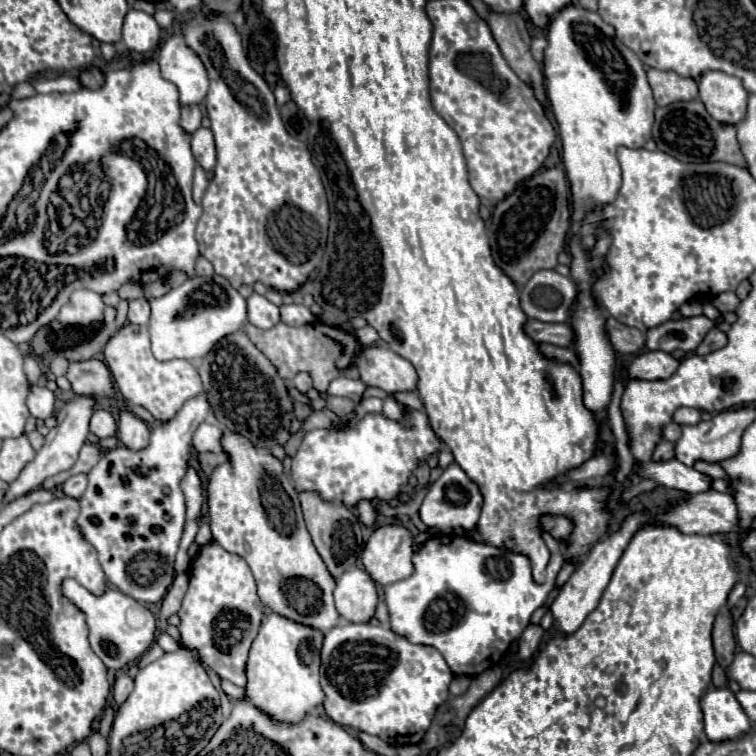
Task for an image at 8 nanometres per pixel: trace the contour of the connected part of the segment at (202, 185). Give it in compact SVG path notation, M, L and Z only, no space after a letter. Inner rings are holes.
M195 165L195 175L193 175L193 199L195 199L195 203L201 203L207 185L209 185L207 173L199 165Z

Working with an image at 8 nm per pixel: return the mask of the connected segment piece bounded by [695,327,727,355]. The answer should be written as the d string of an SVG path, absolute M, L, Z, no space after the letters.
M713 327L707 335L705 335L705 339L703 339L703 343L697 347L697 355L707 355L707 353L711 353L711 351L717 351L717 349L721 349L721 347L725 347L725 343L727 343L727 335L719 329L719 327Z

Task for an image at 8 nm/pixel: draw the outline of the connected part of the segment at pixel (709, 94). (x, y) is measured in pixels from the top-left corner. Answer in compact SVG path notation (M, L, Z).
M723 71L703 73L703 77L699 81L699 97L705 103L705 109L709 111L709 115L713 115L713 119L717 119L719 123L737 125L747 115L747 97L749 97L749 93L741 85L741 79L737 79L733 75L727 75Z

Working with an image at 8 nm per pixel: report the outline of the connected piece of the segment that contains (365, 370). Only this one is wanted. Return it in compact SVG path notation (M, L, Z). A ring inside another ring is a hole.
M387 347L357 349L353 365L359 369L363 383L379 387L385 393L415 391L417 373L413 365Z

